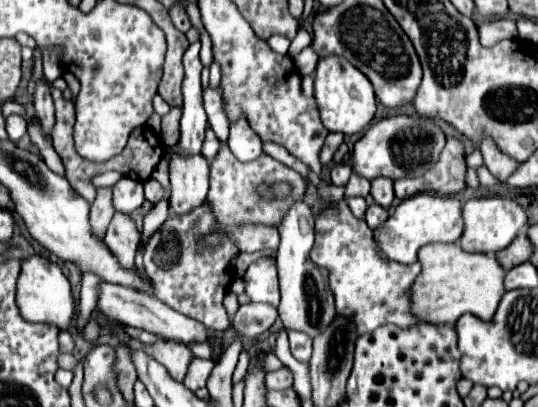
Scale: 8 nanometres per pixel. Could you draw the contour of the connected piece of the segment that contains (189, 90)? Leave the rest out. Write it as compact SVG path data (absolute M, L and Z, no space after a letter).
M200 41L192 43L182 57L184 63L184 81L182 81L182 123L180 123L180 141L176 149L182 155L194 155L200 153L200 147L204 143L204 131L206 131L206 111L202 105L202 87L200 87Z

